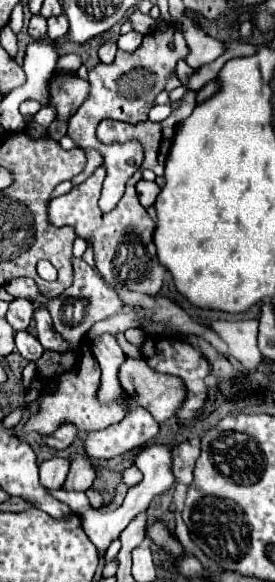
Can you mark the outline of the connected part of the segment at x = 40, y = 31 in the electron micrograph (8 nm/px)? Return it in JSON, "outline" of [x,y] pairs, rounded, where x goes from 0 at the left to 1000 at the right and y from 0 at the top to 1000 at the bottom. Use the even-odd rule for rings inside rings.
{"outline":[[[116,27],[109,45],[102,45],[102,58],[109,58],[124,69],[167,65],[167,34],[160,34],[160,31],[138,31],[138,27]]]}

